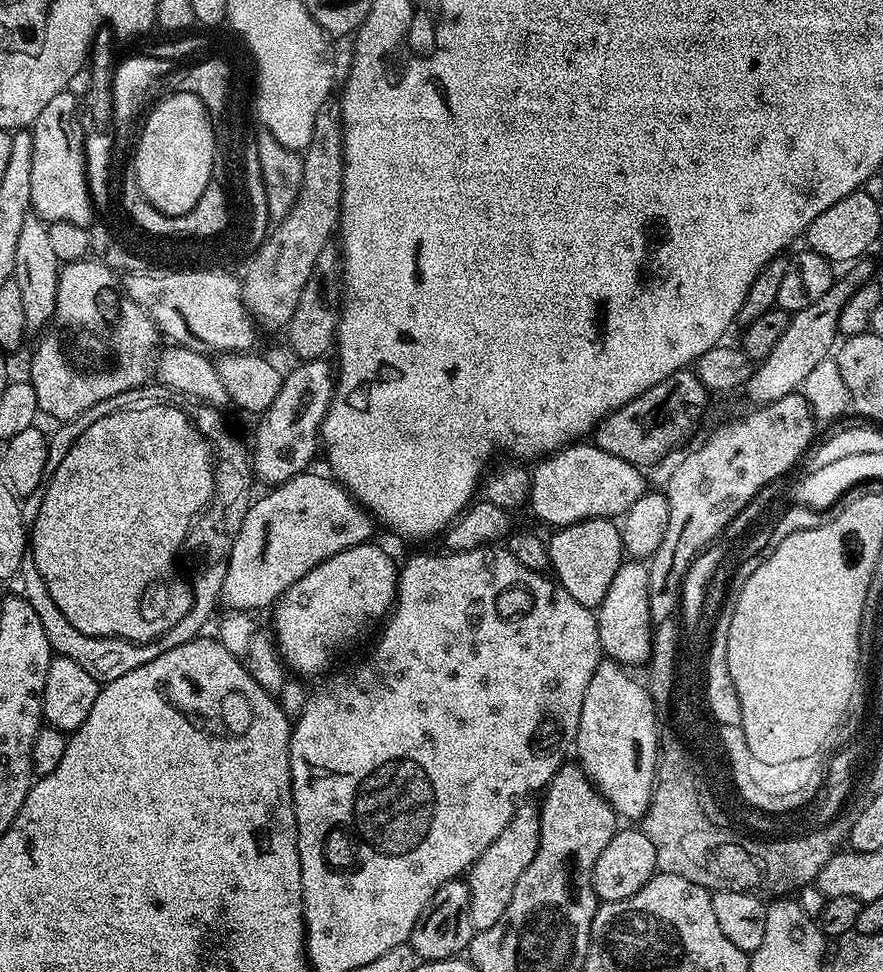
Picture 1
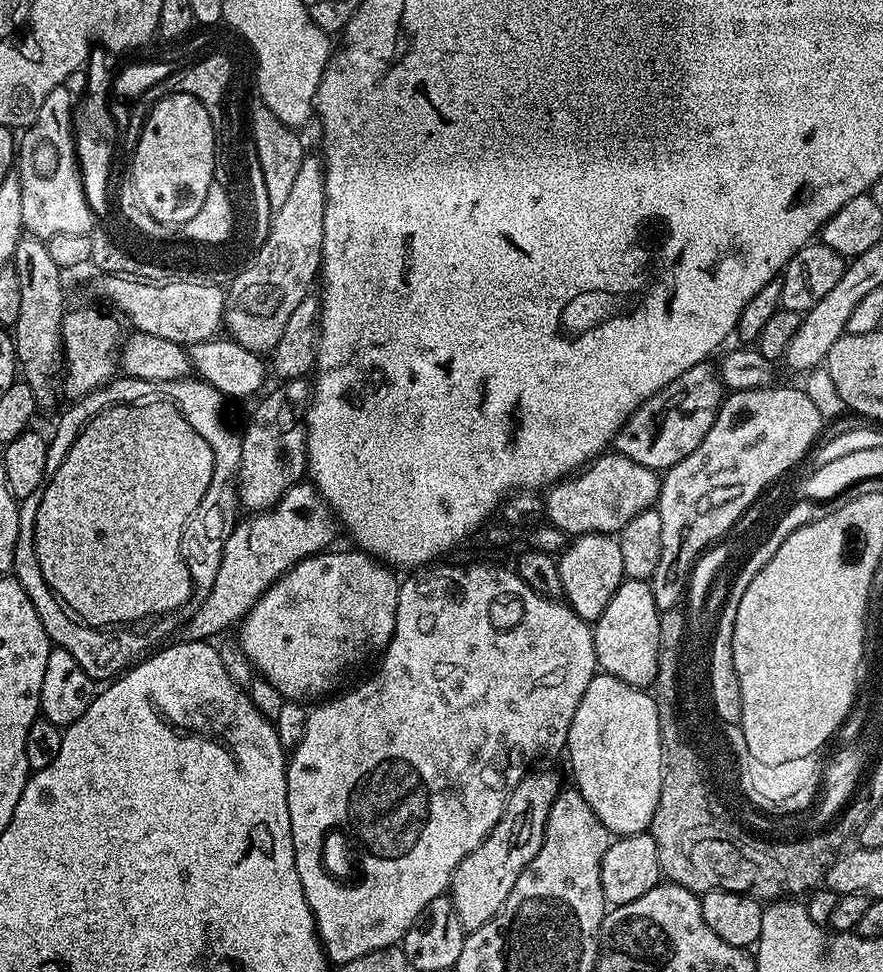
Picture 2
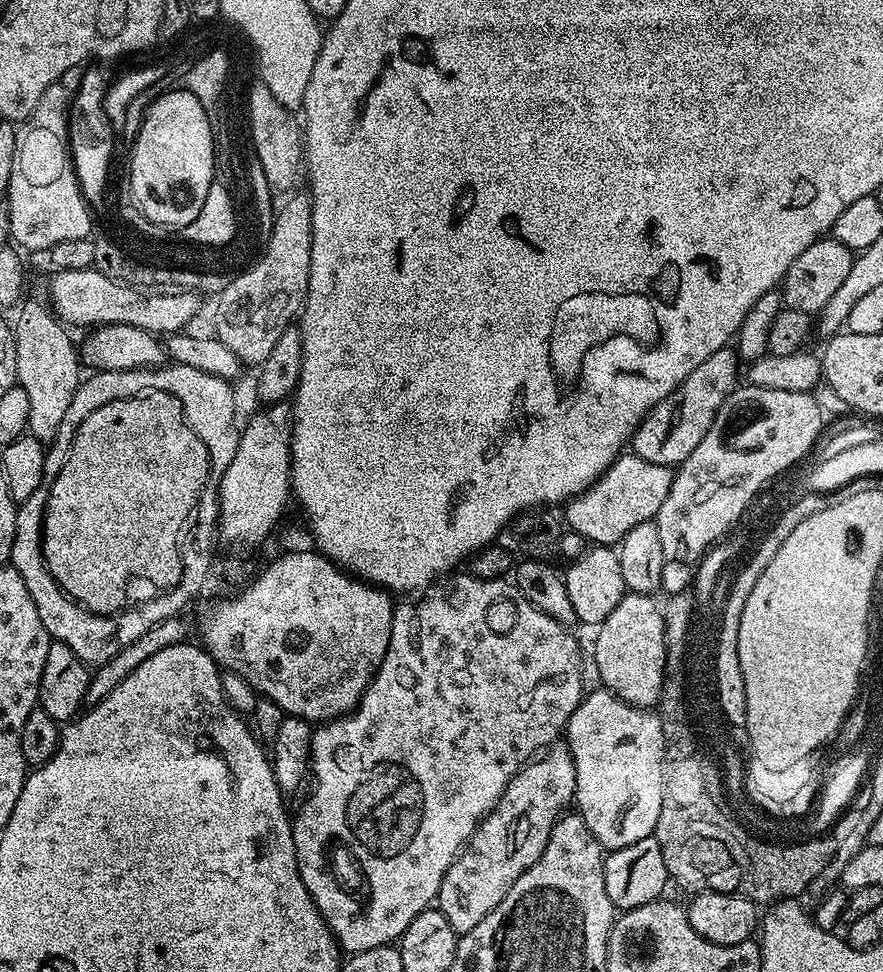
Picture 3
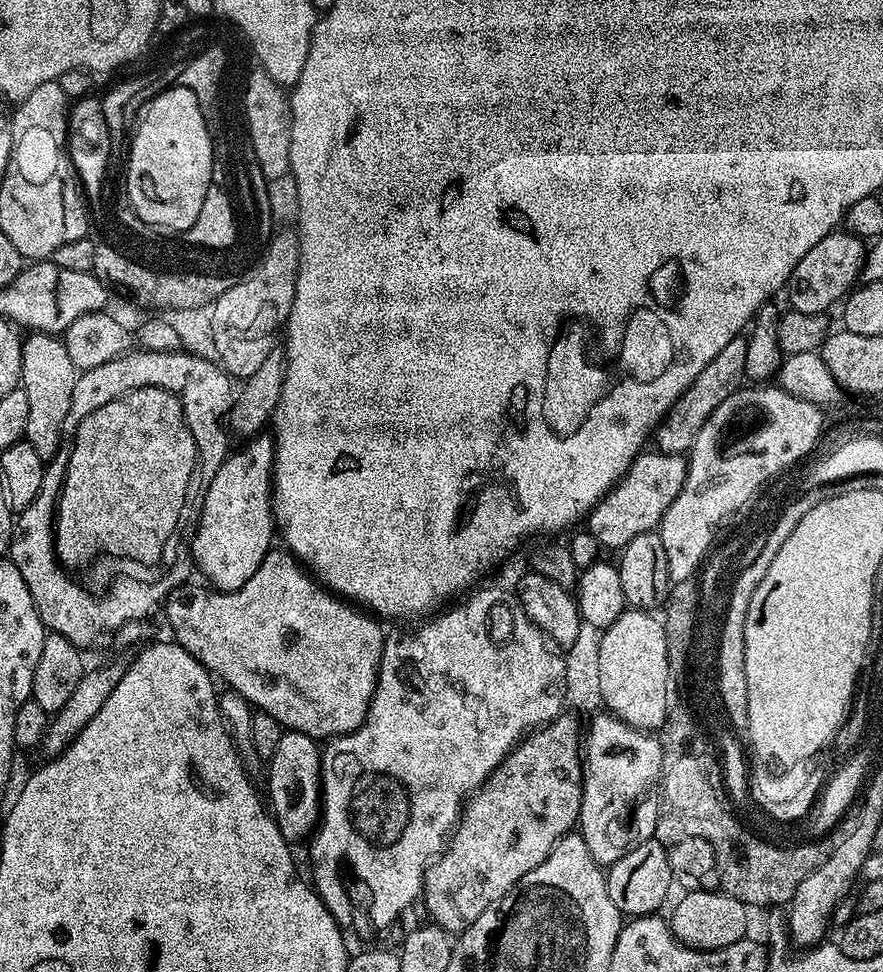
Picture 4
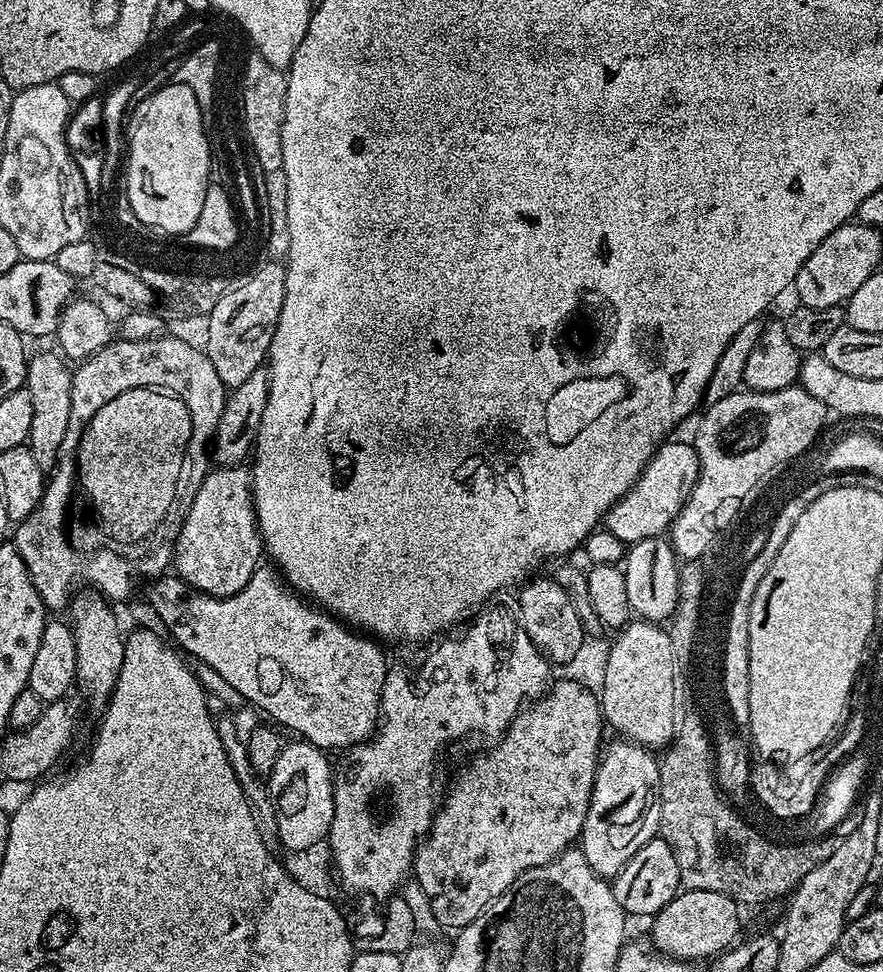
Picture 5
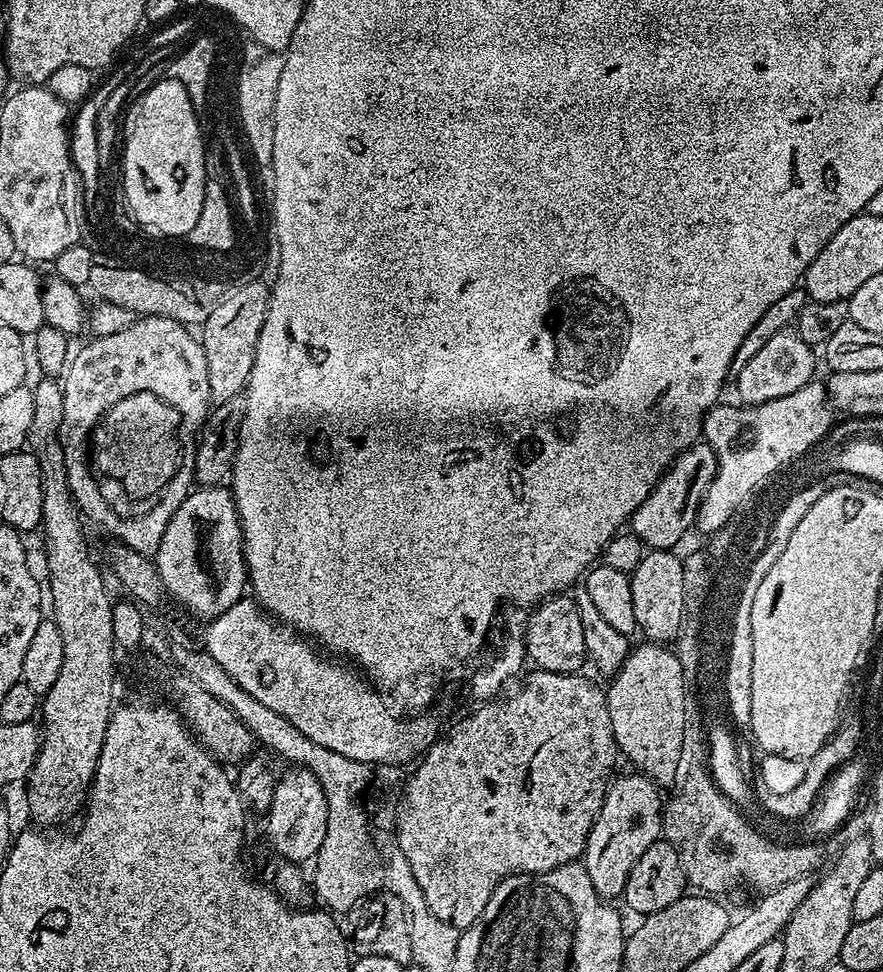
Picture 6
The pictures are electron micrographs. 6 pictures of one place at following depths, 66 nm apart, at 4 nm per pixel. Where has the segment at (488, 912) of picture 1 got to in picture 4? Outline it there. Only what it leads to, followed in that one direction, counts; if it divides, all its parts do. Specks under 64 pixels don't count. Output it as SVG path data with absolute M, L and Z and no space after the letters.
M561 714L555 720L544 725L543 728L536 729L535 732L524 737L512 753L500 763L492 775L488 777L478 792L473 792L468 797L464 811L461 812L459 821L444 849L431 864L428 865L428 872L424 875L424 890L422 893L422 904L428 907L431 923L437 924L449 934L459 934L467 930L490 906L494 906L500 899L505 896L510 889L517 884L530 870L534 870L544 861L547 856L554 850L554 846L563 836L569 835L580 823L580 811L582 810L582 790L584 789L584 761L582 759L582 724L575 720L569 714Z

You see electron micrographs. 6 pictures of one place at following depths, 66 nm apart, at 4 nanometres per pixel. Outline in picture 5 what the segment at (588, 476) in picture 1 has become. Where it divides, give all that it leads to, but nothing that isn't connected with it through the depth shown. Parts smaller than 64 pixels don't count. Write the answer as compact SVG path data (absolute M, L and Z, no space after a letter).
M671 443L660 445L634 487L608 511L607 531L616 535L625 546L637 544L646 538L663 537L676 523L698 482L700 456L695 447L691 443Z

